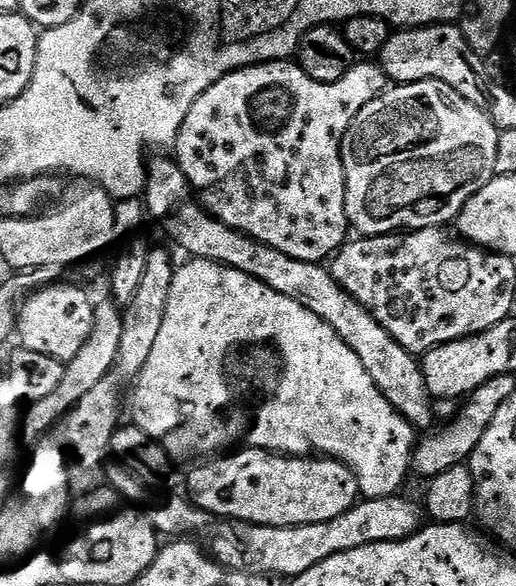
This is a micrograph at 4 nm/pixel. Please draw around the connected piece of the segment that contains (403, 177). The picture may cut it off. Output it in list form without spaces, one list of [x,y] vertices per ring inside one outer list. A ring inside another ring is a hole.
[[[422,80],[393,85],[354,116],[354,124],[350,124],[342,140],[349,227],[357,235],[375,236],[444,228],[455,223],[464,205],[497,175],[499,135],[490,116],[470,104],[466,96],[454,92],[450,84]]]

